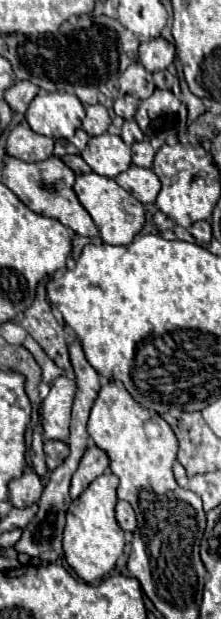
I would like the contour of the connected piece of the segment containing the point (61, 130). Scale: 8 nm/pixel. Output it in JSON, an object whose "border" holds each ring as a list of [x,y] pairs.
{"border":[[[39,91],[31,101],[25,117],[35,133],[53,139],[69,139],[81,127],[85,109],[71,93]]]}

